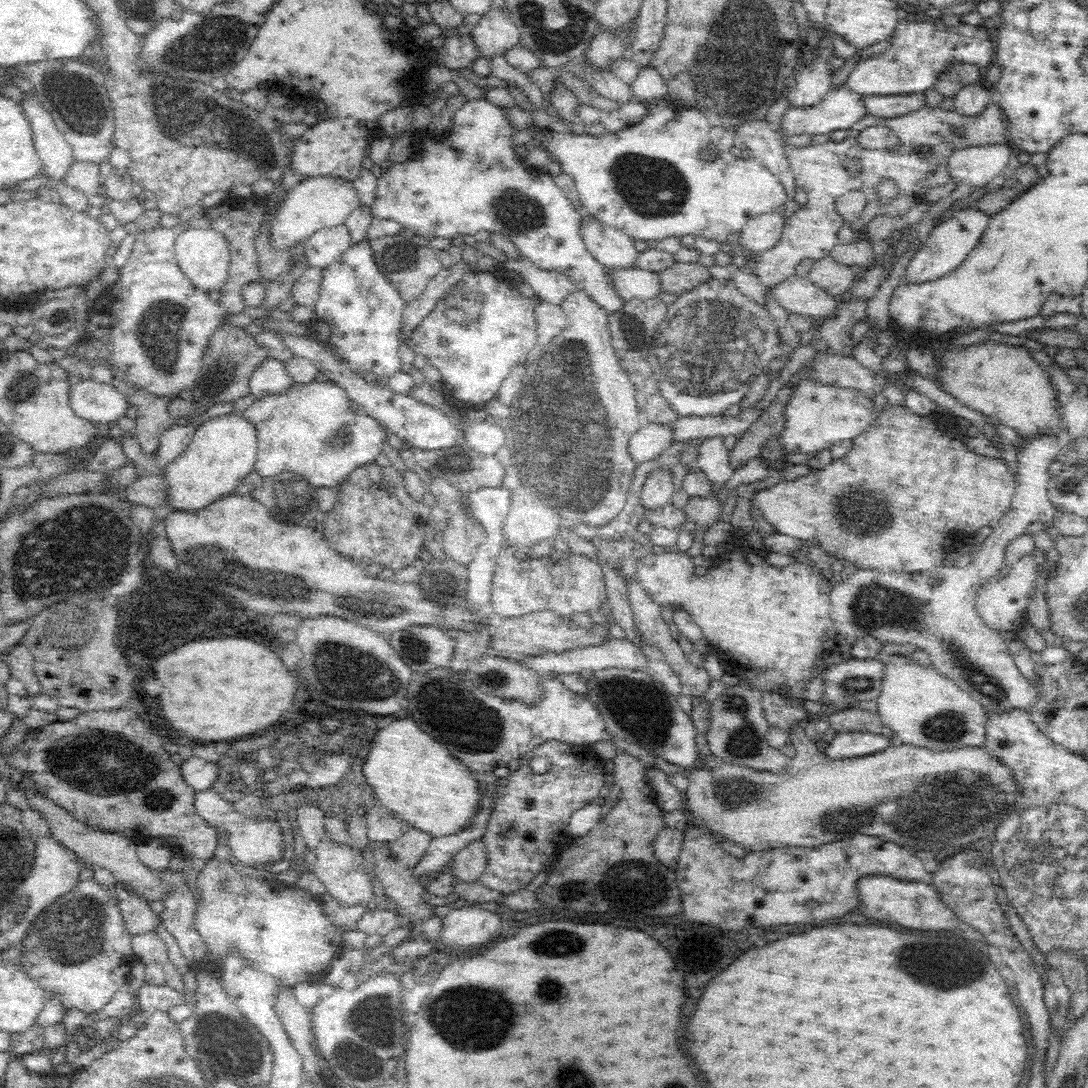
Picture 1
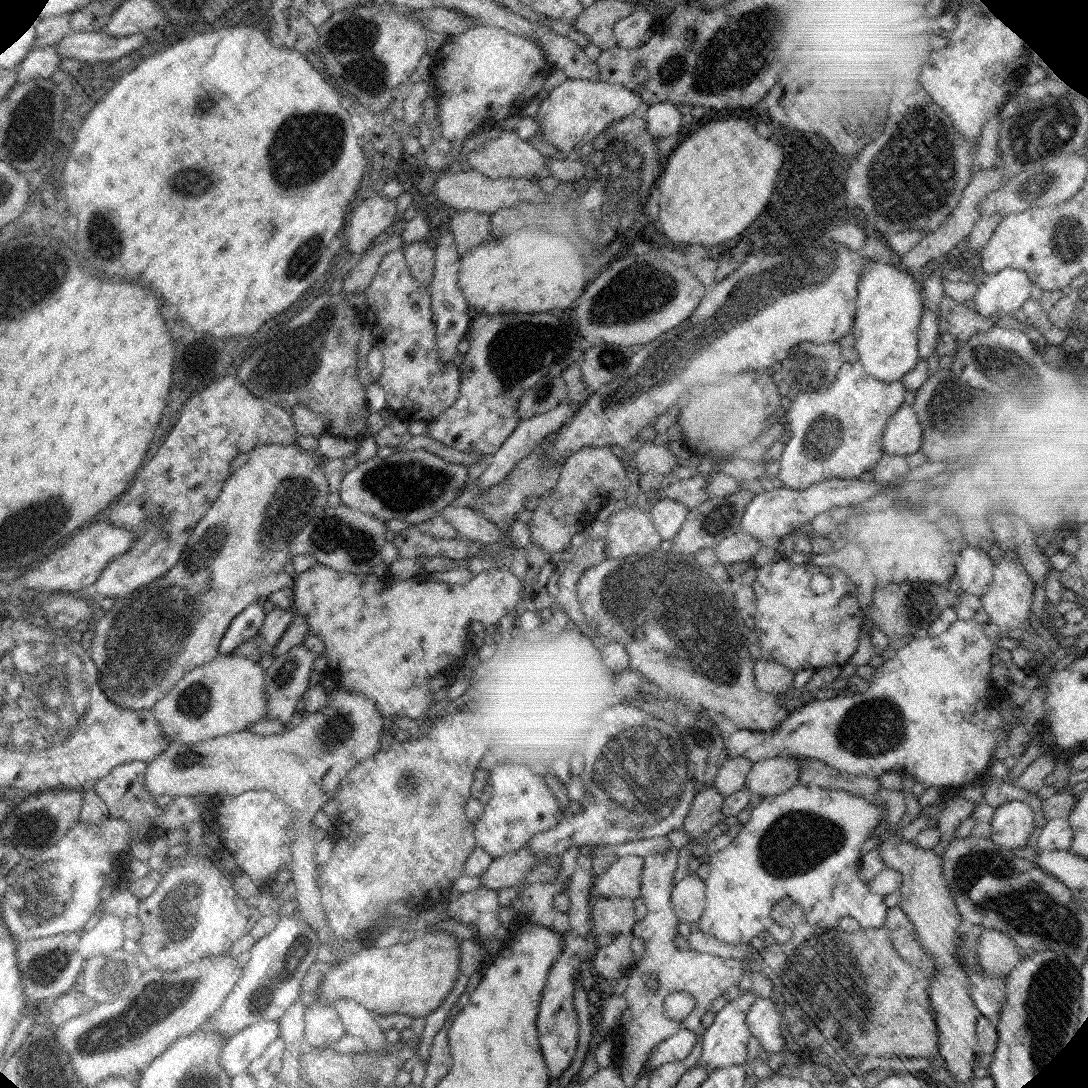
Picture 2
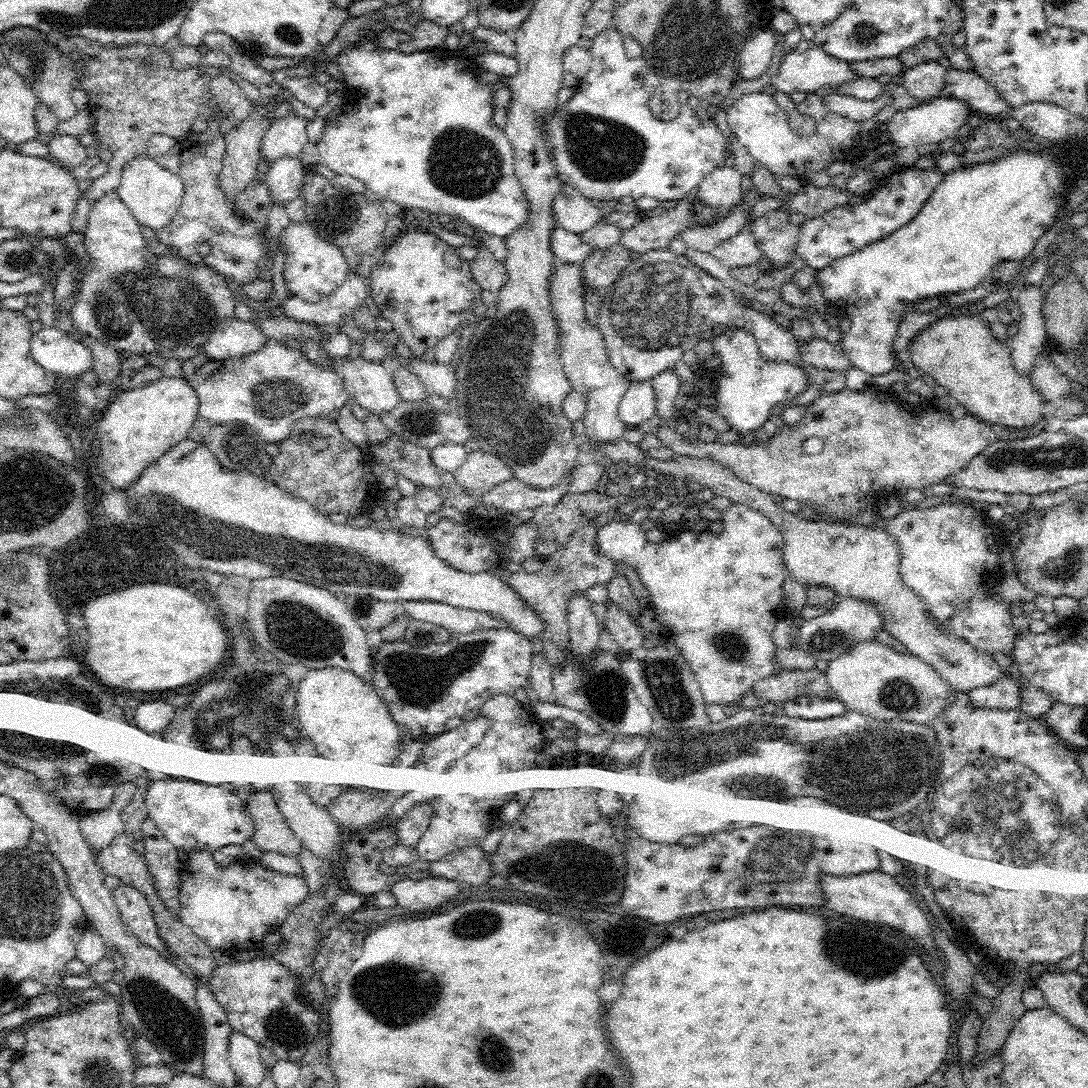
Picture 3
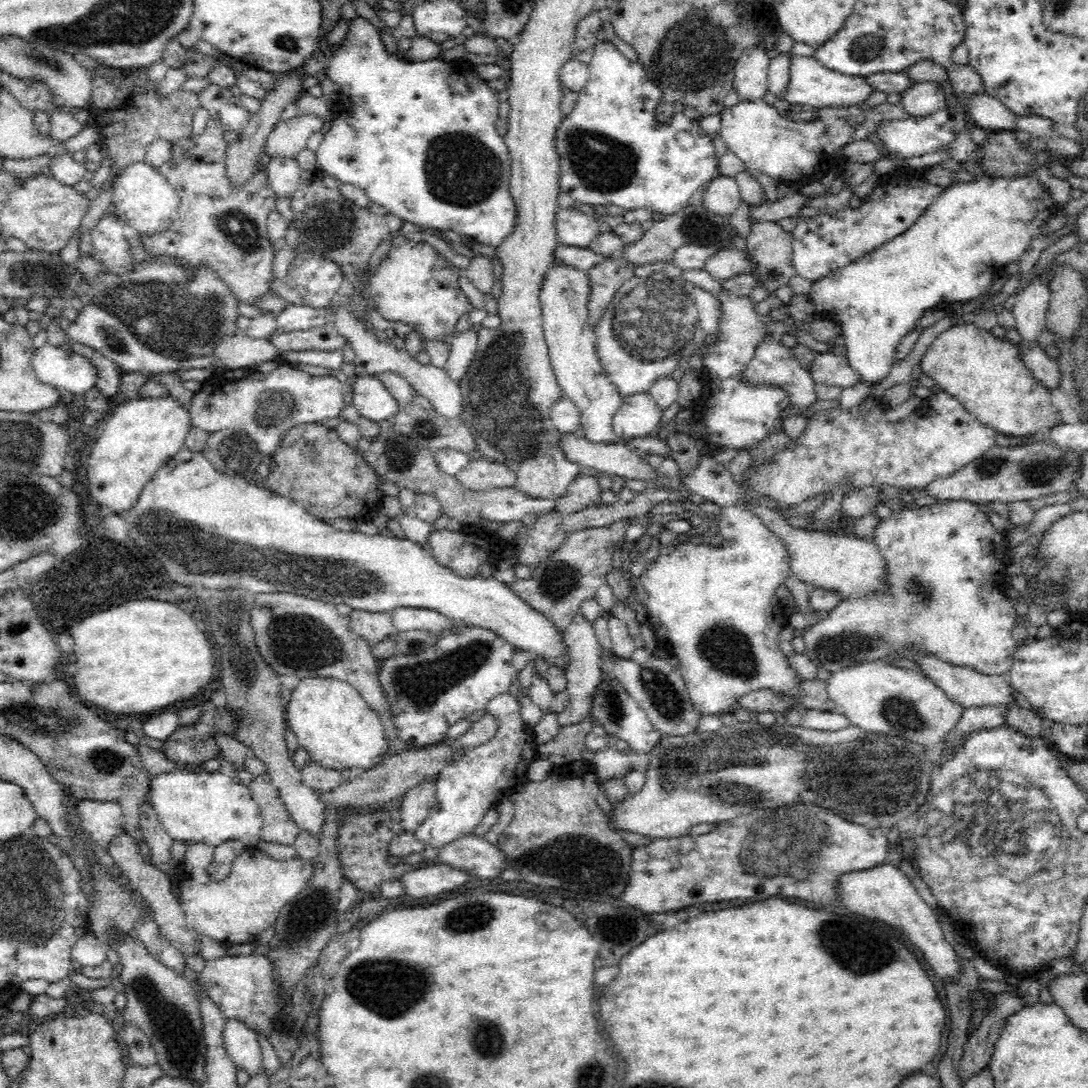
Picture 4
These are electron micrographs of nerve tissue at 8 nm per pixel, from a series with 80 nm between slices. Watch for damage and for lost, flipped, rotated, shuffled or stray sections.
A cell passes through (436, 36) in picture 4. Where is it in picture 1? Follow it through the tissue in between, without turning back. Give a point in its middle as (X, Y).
(496, 33)

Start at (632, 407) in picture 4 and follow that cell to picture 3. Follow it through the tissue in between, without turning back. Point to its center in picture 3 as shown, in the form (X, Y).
(638, 404)

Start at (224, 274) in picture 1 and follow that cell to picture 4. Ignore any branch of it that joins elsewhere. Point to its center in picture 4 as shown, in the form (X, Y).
(142, 198)

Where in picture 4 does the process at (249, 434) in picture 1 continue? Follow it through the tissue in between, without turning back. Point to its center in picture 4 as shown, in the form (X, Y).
(141, 437)

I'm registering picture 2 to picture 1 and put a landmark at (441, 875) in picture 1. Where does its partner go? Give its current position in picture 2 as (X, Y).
(427, 226)

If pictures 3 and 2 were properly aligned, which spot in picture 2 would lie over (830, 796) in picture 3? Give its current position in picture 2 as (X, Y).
(159, 586)

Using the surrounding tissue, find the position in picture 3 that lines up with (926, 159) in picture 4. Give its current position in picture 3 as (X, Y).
(928, 147)

